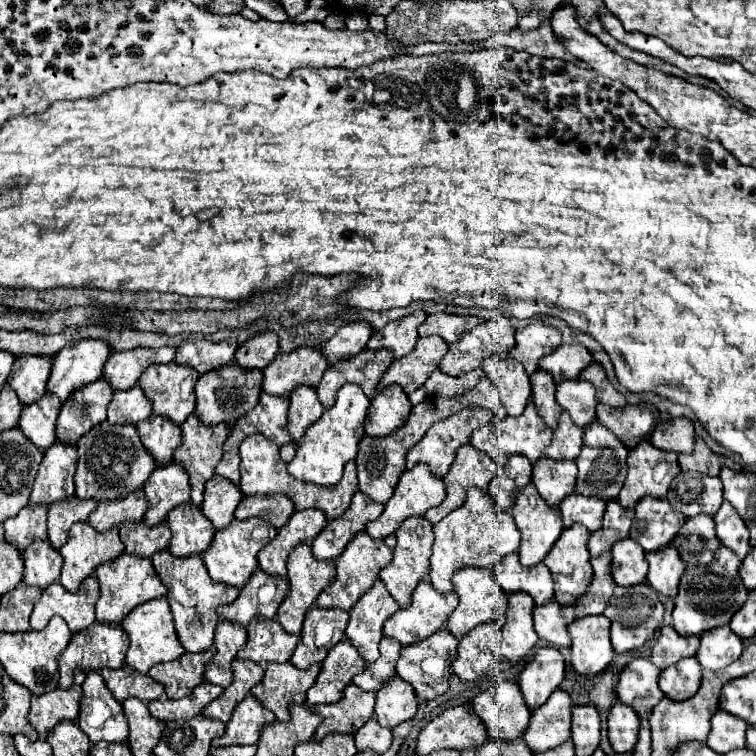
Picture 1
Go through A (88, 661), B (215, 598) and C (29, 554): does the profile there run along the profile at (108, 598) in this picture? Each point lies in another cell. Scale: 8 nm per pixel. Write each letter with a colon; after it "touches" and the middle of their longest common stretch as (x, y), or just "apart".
A: touches (108, 622)
B: touches (158, 577)
C: apart

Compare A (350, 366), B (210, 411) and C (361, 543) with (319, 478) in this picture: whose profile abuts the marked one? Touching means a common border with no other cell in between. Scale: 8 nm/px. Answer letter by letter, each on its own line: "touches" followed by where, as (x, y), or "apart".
A: touches (339, 389)
B: apart
C: apart

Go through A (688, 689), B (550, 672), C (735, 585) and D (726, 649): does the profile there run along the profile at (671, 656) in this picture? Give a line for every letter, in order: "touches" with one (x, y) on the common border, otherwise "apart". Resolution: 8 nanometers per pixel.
A: touches (678, 661)
B: apart
C: touches (681, 634)
D: touches (698, 647)

